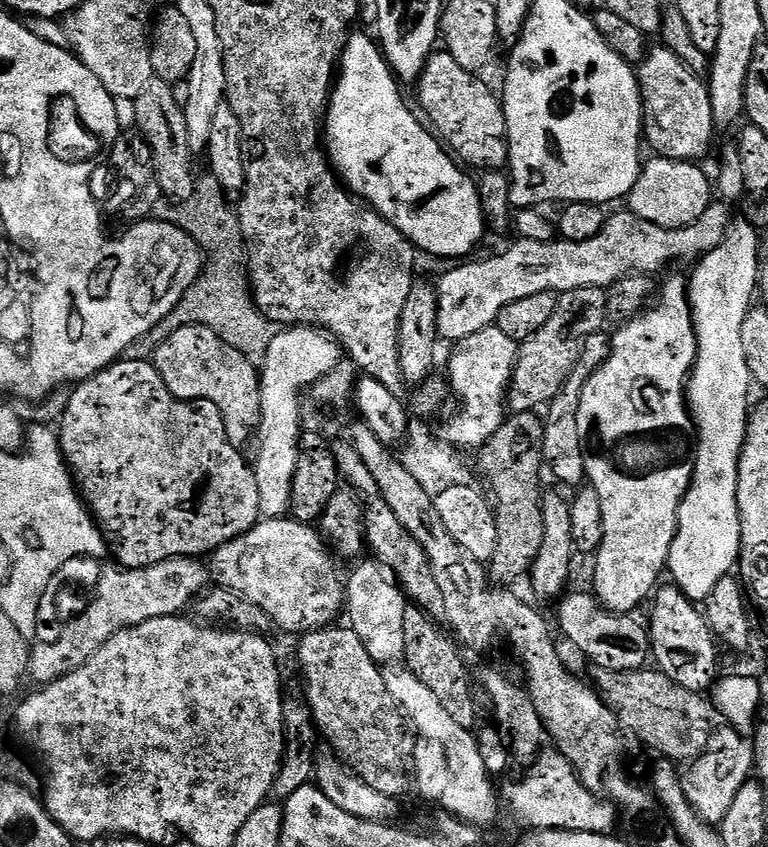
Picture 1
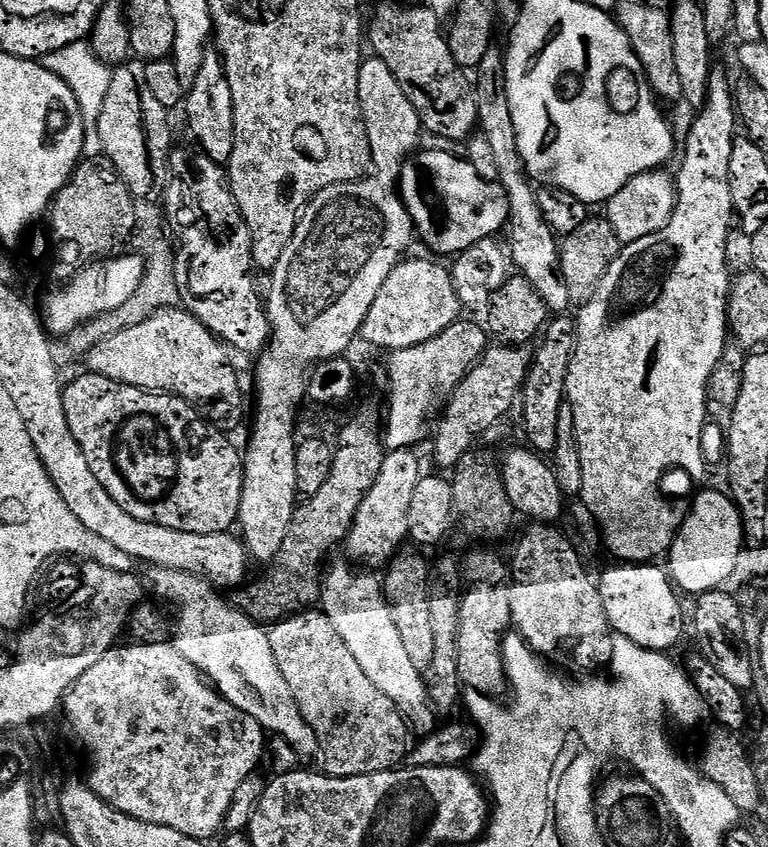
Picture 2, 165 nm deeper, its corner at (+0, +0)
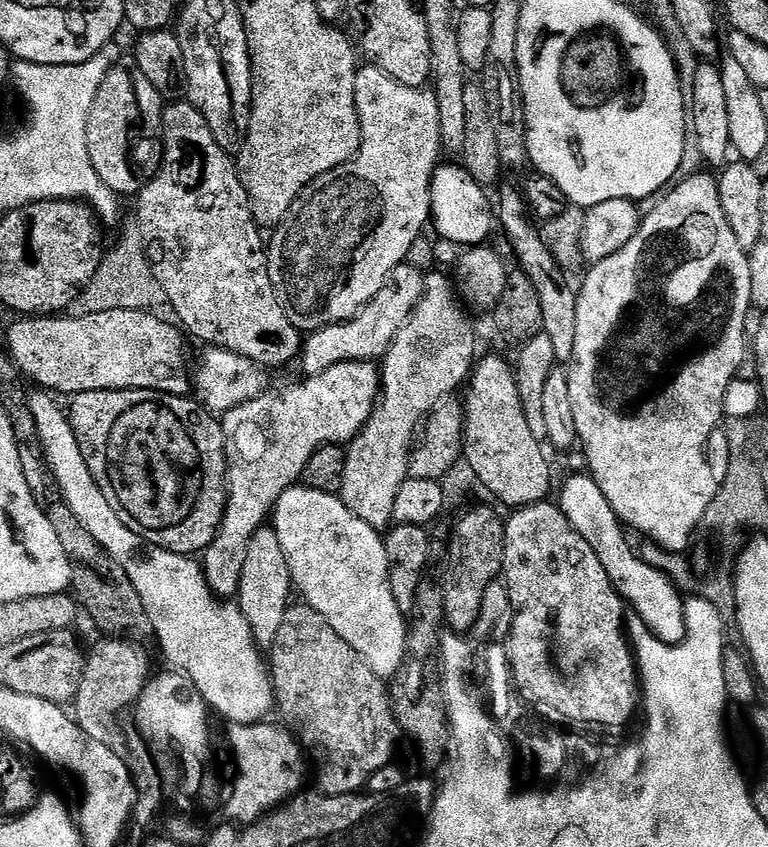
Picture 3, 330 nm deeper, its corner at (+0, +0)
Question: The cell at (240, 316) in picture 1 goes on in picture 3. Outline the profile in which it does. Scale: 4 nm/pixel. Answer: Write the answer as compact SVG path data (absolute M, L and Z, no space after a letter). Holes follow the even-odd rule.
M129 220L114 248L101 257L94 278L73 297L70 310L73 315L85 316L116 309L158 310L156 308L166 303L165 291L162 290L161 283L154 278L148 256L144 252L140 227L134 220Z

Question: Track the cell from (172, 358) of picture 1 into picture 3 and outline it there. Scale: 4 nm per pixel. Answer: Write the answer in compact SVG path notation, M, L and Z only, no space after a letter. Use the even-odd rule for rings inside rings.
M116 309L85 316L44 314L39 318L16 318L8 328L6 351L21 373L36 383L33 385L65 398L83 392L117 392L131 388L185 395L190 388L190 374L184 370L185 333L175 323L167 324L156 316L148 310Z

